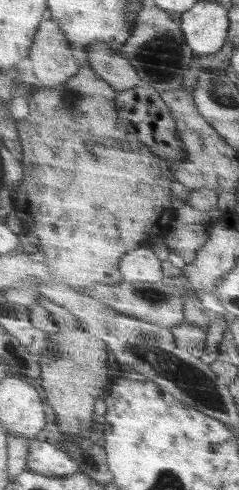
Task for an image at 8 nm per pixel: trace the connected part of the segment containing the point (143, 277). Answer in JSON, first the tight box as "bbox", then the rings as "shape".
{"bbox":[122,244,165,283],"shape":[[[146,244],[122,258],[122,274],[128,282],[157,283],[165,278],[162,262],[152,245]]]}

